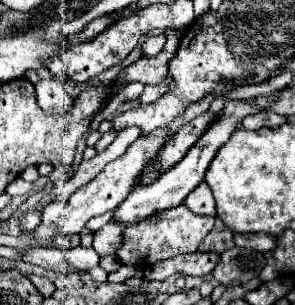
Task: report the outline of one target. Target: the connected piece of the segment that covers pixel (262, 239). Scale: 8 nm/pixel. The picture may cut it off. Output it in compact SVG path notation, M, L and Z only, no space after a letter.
M250 233L250 235L234 235L234 243L238 247L250 247L256 251L270 251L272 247L276 247L276 237L266 235L266 233Z

